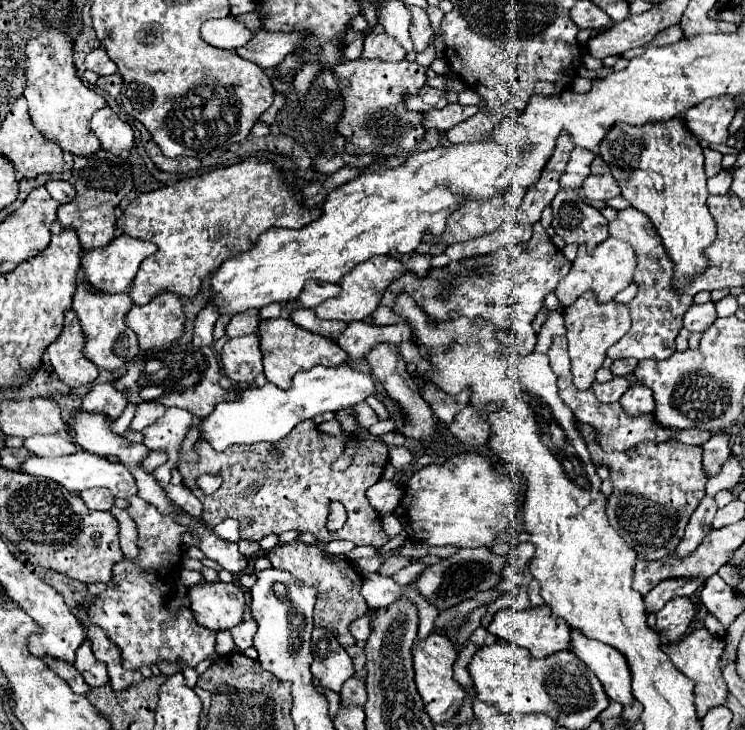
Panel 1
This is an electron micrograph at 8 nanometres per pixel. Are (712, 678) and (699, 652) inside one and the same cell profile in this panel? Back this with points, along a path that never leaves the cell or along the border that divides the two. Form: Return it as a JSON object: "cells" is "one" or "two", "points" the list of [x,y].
{"cells":"one","points":[[709,677]]}

